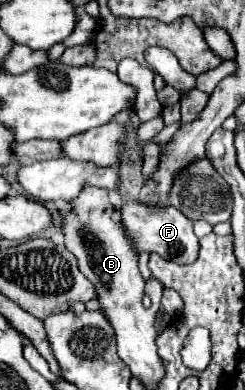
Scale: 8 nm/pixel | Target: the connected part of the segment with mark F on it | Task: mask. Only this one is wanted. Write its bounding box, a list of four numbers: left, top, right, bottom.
[120,196,200,264]

